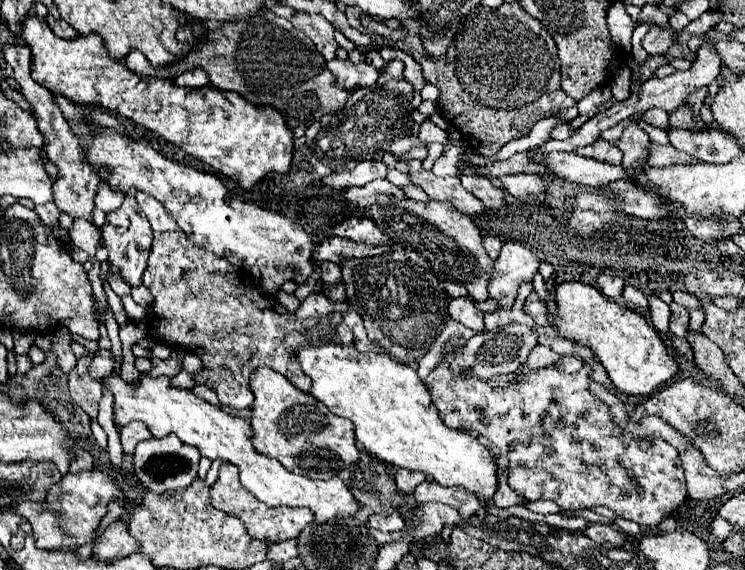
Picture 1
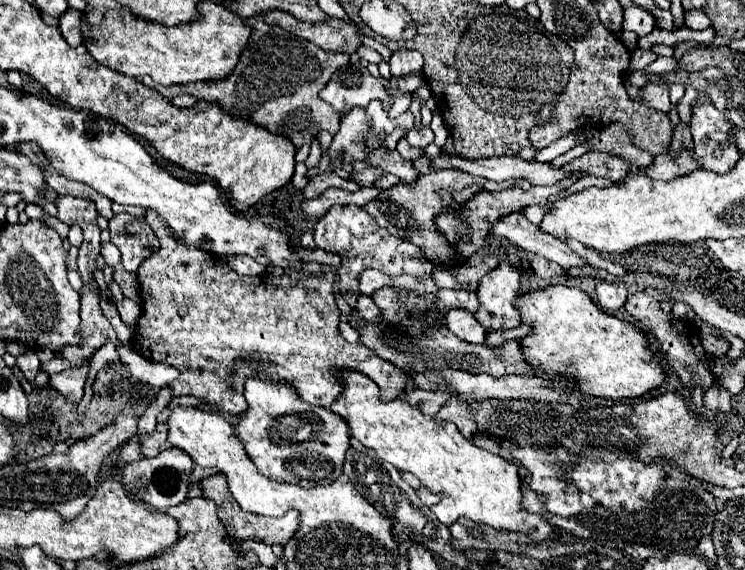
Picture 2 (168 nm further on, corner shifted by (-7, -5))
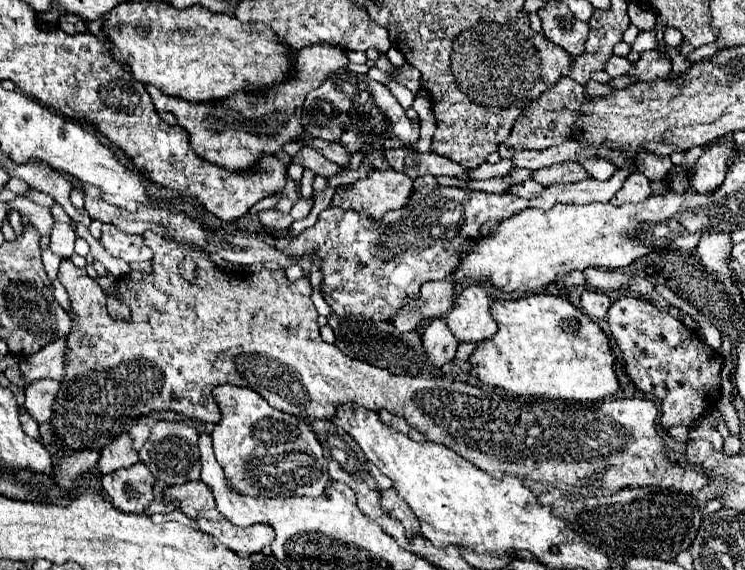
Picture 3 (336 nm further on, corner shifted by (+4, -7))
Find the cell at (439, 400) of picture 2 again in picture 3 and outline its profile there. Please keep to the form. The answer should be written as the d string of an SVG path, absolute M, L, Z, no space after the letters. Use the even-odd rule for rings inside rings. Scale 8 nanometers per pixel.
M381 411L379 413L381 415L381 419L387 423L387 425L391 425L391 427L395 427L395 429L399 429L399 431L403 431L403 433L409 433L409 423L403 419L403 417L399 417L399 415L393 415L393 413L389 413L389 411Z

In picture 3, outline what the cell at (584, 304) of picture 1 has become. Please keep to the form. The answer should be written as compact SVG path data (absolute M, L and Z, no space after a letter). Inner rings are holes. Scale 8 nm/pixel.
M535 293L521 299L495 299L491 305L491 315L499 325L499 331L485 343L481 343L469 361L473 361L473 373L489 385L503 387L505 391L517 395L547 395L553 399L573 399L573 401L601 401L611 397L619 389L619 379L615 373L615 355L607 335L597 323L567 299L549 293Z

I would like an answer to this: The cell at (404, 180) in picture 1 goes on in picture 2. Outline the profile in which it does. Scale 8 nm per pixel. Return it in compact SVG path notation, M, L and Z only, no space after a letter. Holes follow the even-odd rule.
M366 167L366 169L358 171L358 173L352 173L352 175L350 175L350 179L362 187L362 185L372 185L372 183L374 183L374 179L376 179L376 177L380 177L380 175L384 175L384 171L382 171L382 169Z

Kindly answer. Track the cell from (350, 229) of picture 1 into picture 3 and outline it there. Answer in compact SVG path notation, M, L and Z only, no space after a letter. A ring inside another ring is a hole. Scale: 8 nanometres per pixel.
M629 163L629 169L617 169L615 175L609 181L597 181L597 179L585 179L575 183L553 183L545 185L543 191L535 199L521 199L517 195L509 193L483 193L483 191L469 191L469 189L457 189L457 187L423 187L413 191L413 199L409 199L409 207L401 211L393 211L391 219L385 215L381 223L369 219L365 213L357 211L343 211L339 207L329 207L321 211L317 223L303 233L295 237L295 241L285 249L287 255L303 255L303 253L315 253L321 257L321 271L323 271L323 299L329 303L329 307L345 317L345 315L365 315L369 319L393 319L393 315L409 301L419 299L419 287L427 281L443 279L451 275L451 271L457 269L461 261L461 251L467 251L481 239L481 227L485 221L503 221L517 213L521 213L527 207L537 209L551 209L557 201L569 201L569 203L593 203L593 201L609 201L613 195L623 187L623 181L629 177L629 173L635 171L635 165Z

